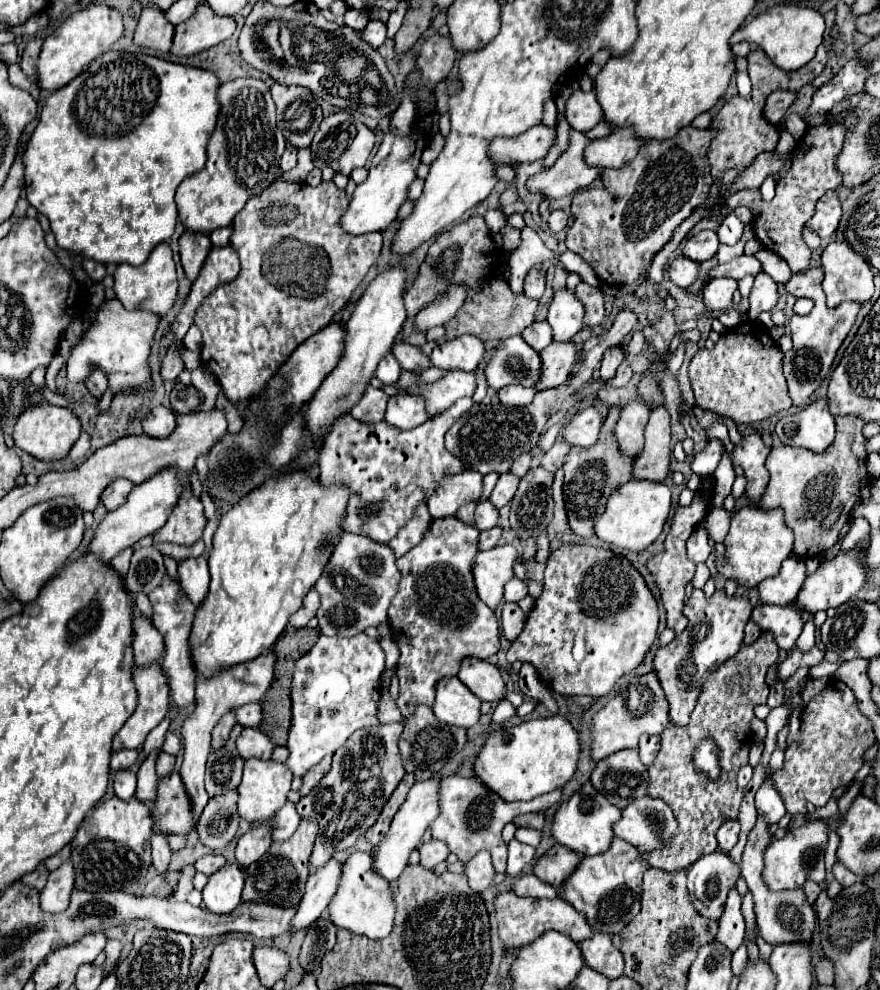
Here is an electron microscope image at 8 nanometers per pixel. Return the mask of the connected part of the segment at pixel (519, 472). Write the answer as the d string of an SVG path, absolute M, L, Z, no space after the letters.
M521 454L515 458L513 466L511 466L511 474L515 474L517 478L523 478L529 472L529 464L531 464L531 454Z

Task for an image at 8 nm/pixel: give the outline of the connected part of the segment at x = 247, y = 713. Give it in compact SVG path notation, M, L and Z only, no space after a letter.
M249 704L249 706L241 706L235 710L235 718L237 724L241 724L243 728L255 728L261 722L261 704Z

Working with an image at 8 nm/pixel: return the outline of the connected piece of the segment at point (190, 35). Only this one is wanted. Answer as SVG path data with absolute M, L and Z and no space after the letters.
M205 2L199 4L195 14L175 26L175 40L171 52L177 56L193 56L219 42L231 38L235 32L235 20L231 16L219 16Z

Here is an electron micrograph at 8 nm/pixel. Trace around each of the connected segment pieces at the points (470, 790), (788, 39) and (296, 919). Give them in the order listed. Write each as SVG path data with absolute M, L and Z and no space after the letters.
M461 776L443 778L441 786L439 786L439 816L431 822L429 830L431 830L431 836L435 840L443 840L449 846L449 850L453 854L457 854L457 858L461 862L467 862L479 850L487 850L487 852L491 852L493 868L497 872L503 872L507 866L507 844L503 844L501 828L505 824L509 824L515 816L521 816L527 812L539 812L539 808L547 810L549 806L553 806L555 802L561 800L561 790L543 794L541 804L537 804L537 808L533 804L533 808L531 808L529 804L505 802L505 800L497 798L497 794L483 790L483 788L485 786L481 786L481 782L475 782L475 778L461 778Z
M777 4L767 12L759 14L743 30L737 30L729 42L732 46L741 40L755 42L759 48L765 50L765 54L773 60L775 66L783 70L797 70L815 56L817 46L823 42L823 32L825 32L825 20L817 10L793 4Z
M331 860L321 870L313 872L309 876L305 894L299 902L299 912L291 920L293 932L307 930L321 916L321 912L329 906L329 902L337 890L339 874L341 874L341 864L337 860Z

